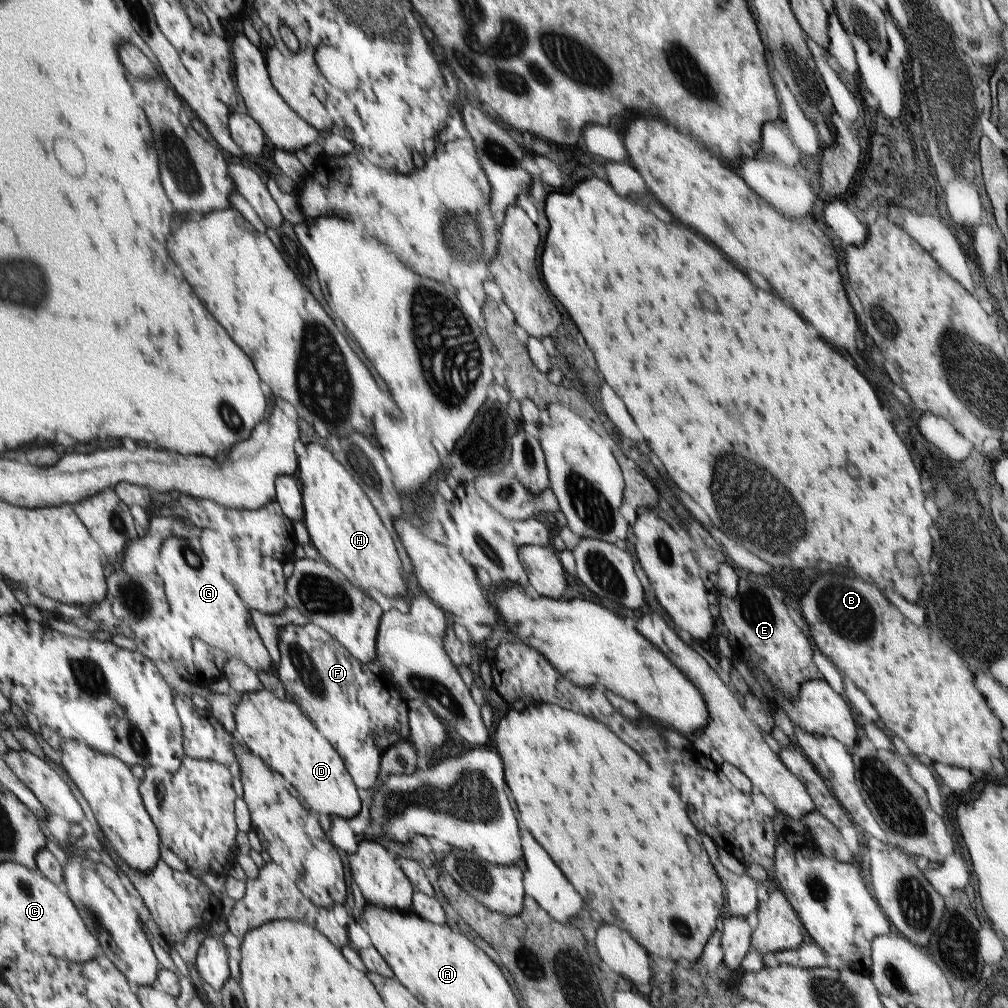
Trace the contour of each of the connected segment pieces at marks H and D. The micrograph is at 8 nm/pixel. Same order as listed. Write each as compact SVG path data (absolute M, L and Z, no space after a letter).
M308 444L307 456L300 457L300 480L303 483L304 500L306 505L305 524L313 542L336 569L340 569L362 591L378 590L395 601L399 597L408 598L406 582L402 578L403 562L401 561L397 546L390 532L382 526L374 505L366 498L366 494L354 475L338 460L335 453L320 444Z
M264 689L246 693L236 706L238 732L245 744L261 756L274 771L287 780L291 788L304 797L321 816L356 818L362 810L358 785L344 757L318 725L292 698L280 700Z

